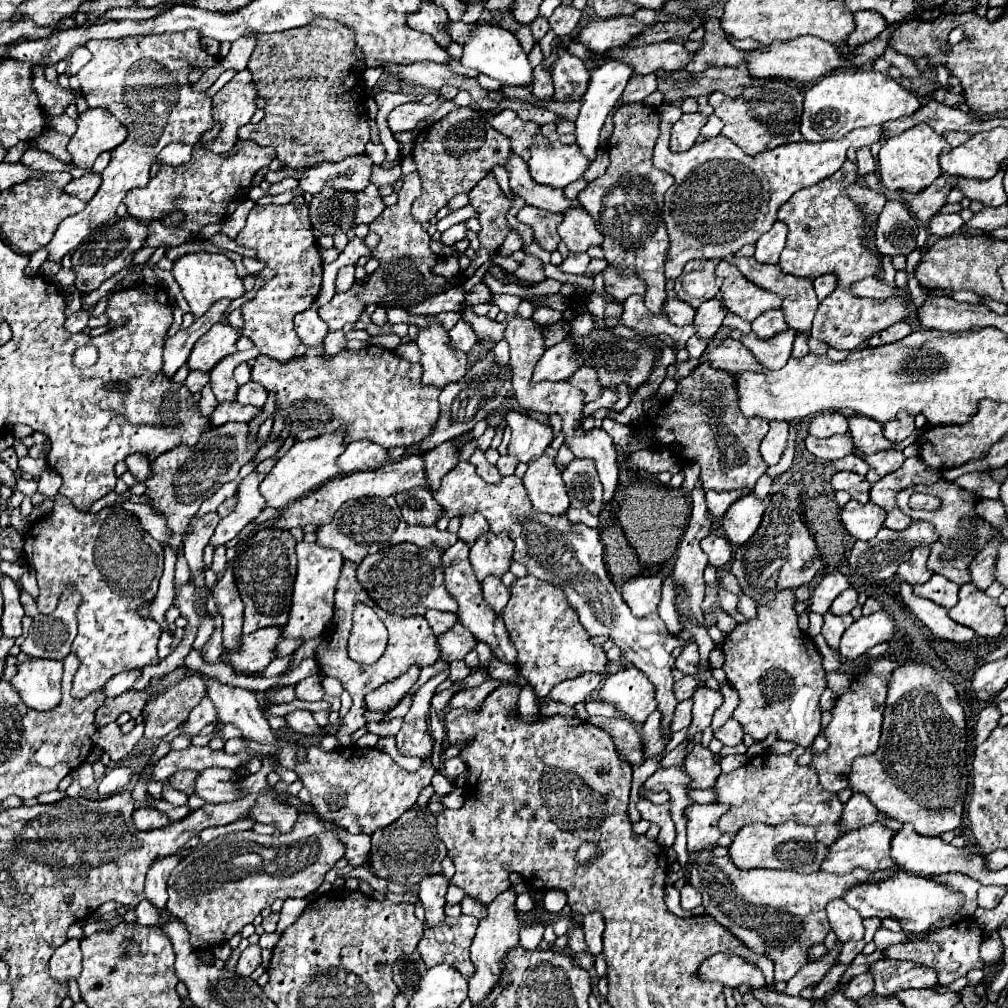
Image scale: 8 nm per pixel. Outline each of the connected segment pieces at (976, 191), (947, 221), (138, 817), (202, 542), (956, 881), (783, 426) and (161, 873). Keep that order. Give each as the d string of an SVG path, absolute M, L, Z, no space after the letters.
M999 171L995 177L987 179L987 181L973 181L973 179L967 179L967 177L951 177L955 179L955 189L961 191L965 197L969 199L977 199L981 201L983 205L1003 205L1007 203L1007 195L1003 191L1003 171Z
M957 213L935 215L931 219L931 223L929 223L931 233L937 235L937 237L951 237L951 235L955 235L955 233L961 231L961 225L963 225L963 219Z
M141 807L133 811L133 823L139 831L149 831L149 829L159 829L169 825L169 817L157 809Z
M207 513L203 519L199 519L191 527L191 531L189 531L187 539L185 539L185 559L189 563L189 573L191 573L189 583L191 585L193 585L193 575L201 573L205 569L205 565L203 565L203 549L209 543L209 539L211 539L211 535L213 535L219 521L221 521L221 517L217 513Z
M949 873L949 875L941 875L941 877L933 877L941 883L947 883L951 889L957 889L957 891L963 891L967 901L965 901L965 913L967 915L973 915L975 909L977 909L977 891L981 887L981 883L977 879L971 879L969 875L965 877L963 873Z
M769 421L769 433L761 441L761 455L767 465L777 465L781 455L787 449L789 423L785 421Z
M167 855L167 857L157 857L153 865L147 871L147 881L145 881L145 895L147 899L157 907L165 909L167 903L167 879L171 869L179 863L179 857Z

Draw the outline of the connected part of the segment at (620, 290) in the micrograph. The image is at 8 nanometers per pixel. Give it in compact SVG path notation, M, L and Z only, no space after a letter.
M605 269L603 273L605 273L605 283L607 283L605 291L609 291L617 301L623 301L633 293L637 293L637 295L647 293L647 285L639 277L621 279L621 275L617 275L617 271L609 271L609 269Z

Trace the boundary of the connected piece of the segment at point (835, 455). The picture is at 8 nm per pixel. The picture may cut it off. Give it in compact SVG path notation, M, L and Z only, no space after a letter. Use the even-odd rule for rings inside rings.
M849 433L833 435L833 437L827 437L827 439L817 439L817 437L809 435L805 439L805 447L815 457L821 457L825 461L835 461L835 459L841 459L845 455L855 453L855 443L853 443L853 437Z

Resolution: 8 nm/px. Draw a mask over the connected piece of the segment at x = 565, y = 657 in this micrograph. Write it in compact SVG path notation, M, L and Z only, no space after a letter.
M527 575L517 579L509 591L511 599L503 609L505 629L517 649L517 669L533 685L537 697L549 695L549 691L565 679L579 677L585 671L603 673L607 669L605 649L589 641L589 633L579 623L575 607L569 605L559 587Z

